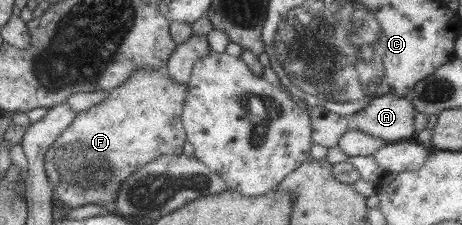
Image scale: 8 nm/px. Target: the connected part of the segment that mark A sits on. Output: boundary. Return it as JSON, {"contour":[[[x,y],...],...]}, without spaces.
{"contour":[[[381,95],[374,97],[360,111],[353,114],[355,130],[381,139],[385,143],[412,139],[415,109],[405,97]]]}

